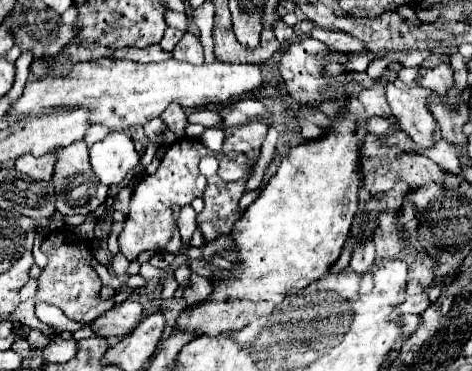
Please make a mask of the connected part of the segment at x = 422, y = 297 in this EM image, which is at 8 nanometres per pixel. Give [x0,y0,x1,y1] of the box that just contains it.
[391,293,429,319]

